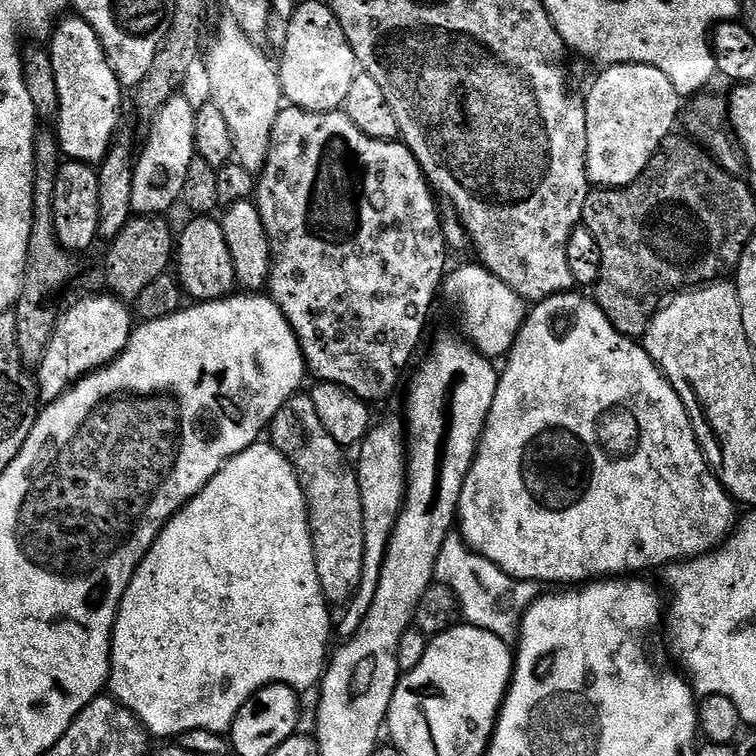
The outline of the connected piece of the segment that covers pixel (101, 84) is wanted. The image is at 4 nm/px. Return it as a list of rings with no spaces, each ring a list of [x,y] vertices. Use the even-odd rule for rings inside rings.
[[[61,19],[51,36],[52,76],[56,79],[56,96],[60,99],[60,121],[56,124],[60,148],[69,161],[97,165],[106,155],[122,122],[120,103],[125,93],[98,34],[85,20]]]

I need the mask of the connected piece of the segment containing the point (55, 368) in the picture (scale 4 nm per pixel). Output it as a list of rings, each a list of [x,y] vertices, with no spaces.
[[[106,295],[88,296],[92,298],[76,303],[55,321],[52,337],[36,368],[36,390],[43,403],[52,403],[89,373],[111,364],[128,345],[134,323],[126,306],[117,297]]]

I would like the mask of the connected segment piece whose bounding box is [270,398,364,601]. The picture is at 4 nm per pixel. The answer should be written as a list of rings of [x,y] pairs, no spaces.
[[[293,399],[274,417],[270,425],[270,443],[298,473],[300,487],[304,489],[310,548],[320,584],[326,595],[347,601],[358,587],[363,566],[363,516],[358,489],[353,475],[340,461],[338,445],[317,419],[313,405],[307,399],[300,399]]]

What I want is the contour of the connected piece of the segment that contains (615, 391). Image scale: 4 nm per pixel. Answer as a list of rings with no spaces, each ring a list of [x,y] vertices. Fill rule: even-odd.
[[[569,290],[537,303],[527,313],[513,348],[506,357],[506,363],[508,365],[504,372],[502,368],[499,373],[494,402],[488,412],[488,423],[484,425],[484,435],[478,441],[476,459],[472,461],[472,468],[468,471],[460,495],[458,516],[462,524],[464,520],[462,540],[471,551],[493,564],[499,564],[500,569],[507,572],[513,580],[530,580],[541,585],[556,584],[552,586],[580,586],[597,578],[623,577],[631,573],[628,571],[632,568],[632,560],[661,560],[661,565],[664,566],[695,560],[696,557],[711,552],[714,547],[714,541],[708,537],[708,520],[713,519],[712,532],[716,536],[723,537],[733,527],[733,497],[729,496],[727,488],[721,484],[719,475],[710,467],[701,450],[692,428],[692,419],[688,417],[680,395],[652,361],[643,343],[622,335],[608,321],[595,299],[588,297],[587,300],[586,297],[579,296],[576,290]],[[660,428],[665,428],[676,436],[660,436]]]

